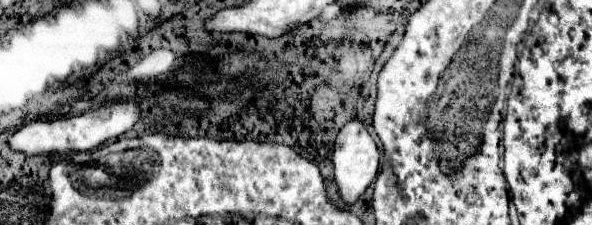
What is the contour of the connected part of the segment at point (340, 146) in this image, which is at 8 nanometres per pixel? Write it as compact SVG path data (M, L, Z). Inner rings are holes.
M357 119L349 121L337 135L335 141L335 153L333 153L333 165L335 165L335 185L339 189L339 197L345 205L353 205L363 197L367 187L377 179L379 171L379 149L373 141L373 137L367 133L365 125Z

